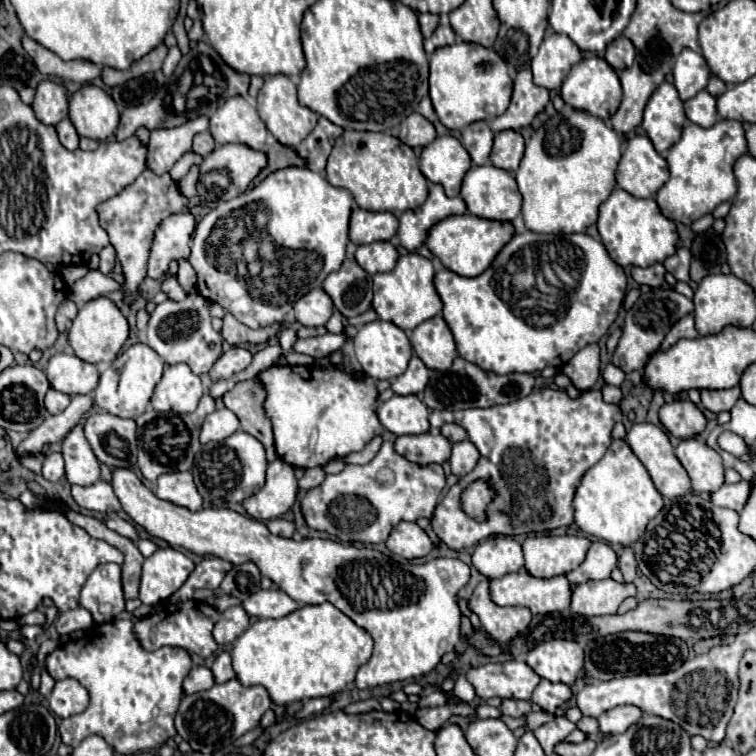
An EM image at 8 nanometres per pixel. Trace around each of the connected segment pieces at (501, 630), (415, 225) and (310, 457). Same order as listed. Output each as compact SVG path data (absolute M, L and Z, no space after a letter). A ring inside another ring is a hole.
M483 579L475 587L469 607L479 615L483 629L499 643L513 639L513 635L521 633L531 621L531 611L527 607L501 607L493 603L489 595L489 579Z
M429 183L429 197L423 207L401 213L397 231L399 241L407 251L417 251L435 223L449 215L463 215L465 211L467 207L461 197L447 197L441 185Z
M271 365L257 375L267 397L265 415L271 419L275 449L293 467L317 467L331 459L361 451L373 437L383 435L377 419L379 391L365 373L351 373L341 367L323 365Z

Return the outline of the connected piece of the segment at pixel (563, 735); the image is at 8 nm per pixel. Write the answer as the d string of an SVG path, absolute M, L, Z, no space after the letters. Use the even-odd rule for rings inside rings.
M555 717L553 721L541 725L541 727L535 729L533 733L535 733L537 741L541 743L545 755L551 755L553 749L555 749L555 745L561 743L563 739L567 739L567 735L569 735L573 729L575 729L575 723L571 723L571 721L565 719L565 717Z

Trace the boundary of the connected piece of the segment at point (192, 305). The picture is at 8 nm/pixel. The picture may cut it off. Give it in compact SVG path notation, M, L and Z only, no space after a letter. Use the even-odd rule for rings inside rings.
M189 293L183 301L165 301L155 307L147 325L147 345L169 365L187 363L195 375L205 375L221 355L221 335L211 327L207 301L199 293Z

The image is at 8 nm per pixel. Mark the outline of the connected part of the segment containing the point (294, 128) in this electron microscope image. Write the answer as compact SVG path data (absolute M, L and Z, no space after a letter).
M271 75L265 77L265 85L261 87L257 95L257 111L267 129L275 135L275 139L287 147L297 147L317 125L319 115L315 111L309 111L307 107L299 105L297 101L297 87L287 75Z

